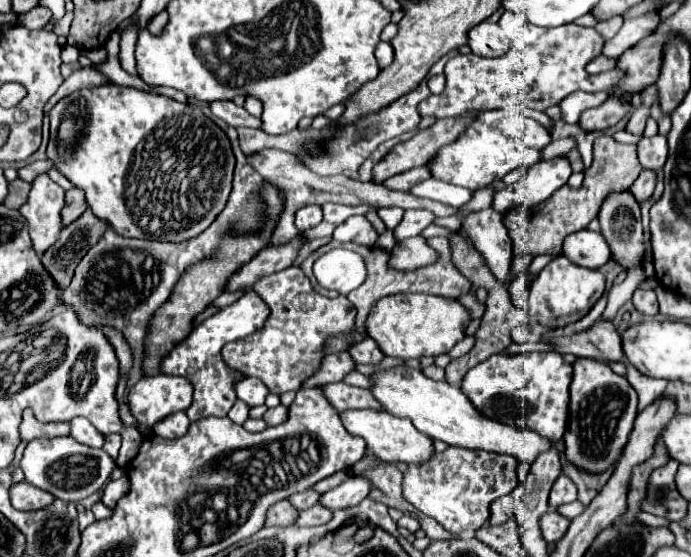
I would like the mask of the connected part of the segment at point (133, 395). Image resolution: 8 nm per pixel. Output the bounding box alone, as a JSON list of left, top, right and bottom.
[127,375,191,435]

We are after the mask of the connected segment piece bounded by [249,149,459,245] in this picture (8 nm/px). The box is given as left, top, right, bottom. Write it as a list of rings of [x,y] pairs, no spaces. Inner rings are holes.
[[[263,149],[257,155],[249,155],[249,163],[253,165],[253,169],[263,175],[269,183],[277,185],[285,197],[285,209],[281,213],[279,219],[279,233],[275,233],[275,245],[287,243],[291,241],[299,231],[293,225],[293,217],[295,213],[305,207],[305,205],[323,205],[323,203],[343,203],[343,205],[367,205],[367,207],[401,207],[401,209],[427,209],[431,213],[435,213],[435,217],[447,217],[447,215],[455,215],[459,209],[457,207],[449,207],[443,205],[439,201],[433,199],[423,199],[423,197],[415,197],[409,191],[393,191],[387,189],[385,185],[375,185],[375,183],[361,183],[361,181],[353,181],[349,177],[343,175],[335,175],[335,177],[319,177],[313,171],[309,171],[293,153],[287,151],[279,151],[279,149]]]

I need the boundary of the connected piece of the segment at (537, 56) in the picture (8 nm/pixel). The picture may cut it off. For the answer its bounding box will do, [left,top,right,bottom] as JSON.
[419,25,621,119]

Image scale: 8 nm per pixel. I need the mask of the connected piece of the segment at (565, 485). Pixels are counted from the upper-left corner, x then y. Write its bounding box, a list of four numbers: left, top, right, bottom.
[549,475,577,509]

